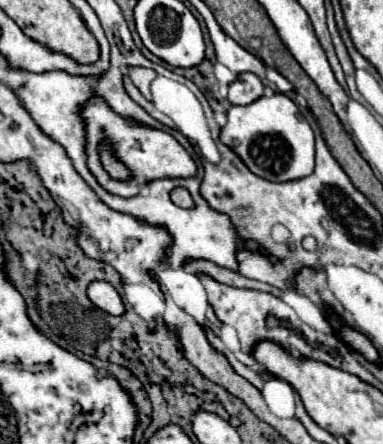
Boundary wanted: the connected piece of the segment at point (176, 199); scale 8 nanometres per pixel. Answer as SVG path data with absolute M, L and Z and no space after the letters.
M176 187L176 189L170 193L170 199L172 199L172 203L174 203L174 205L184 207L184 209L190 209L190 207L194 205L194 201L192 201L190 193L188 193L184 187Z

